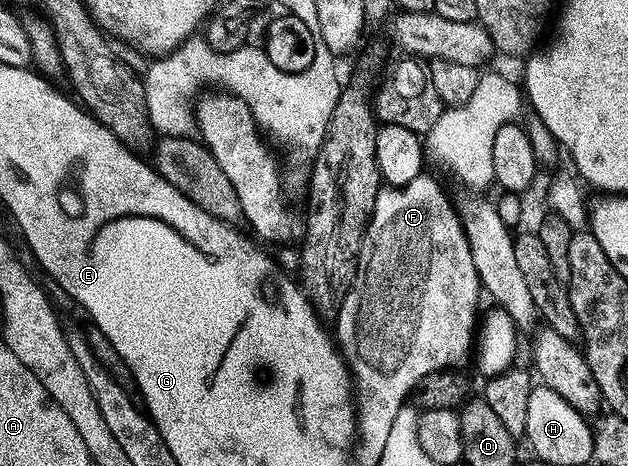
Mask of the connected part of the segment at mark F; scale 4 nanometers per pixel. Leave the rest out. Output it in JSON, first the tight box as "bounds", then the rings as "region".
{"bounds":[335,173,483,413],"region":[[[423,173],[415,177],[415,181],[407,181],[407,185],[402,187],[382,186],[375,201],[374,211],[369,214],[368,223],[365,226],[364,235],[361,241],[361,250],[357,254],[357,271],[345,299],[338,308],[335,322],[335,342],[345,359],[345,365],[349,368],[349,374],[355,388],[355,413],[363,413],[365,405],[381,405],[381,409],[389,409],[399,413],[401,407],[406,406],[405,399],[414,388],[417,387],[421,379],[428,374],[442,371],[445,368],[456,368],[457,363],[465,359],[465,354],[470,354],[475,343],[475,328],[479,323],[479,313],[477,317],[477,302],[483,299],[483,288],[481,278],[477,276],[475,261],[471,261],[471,249],[465,236],[465,228],[461,224],[460,216],[455,212],[455,207],[449,204],[449,199],[429,173]]]}

